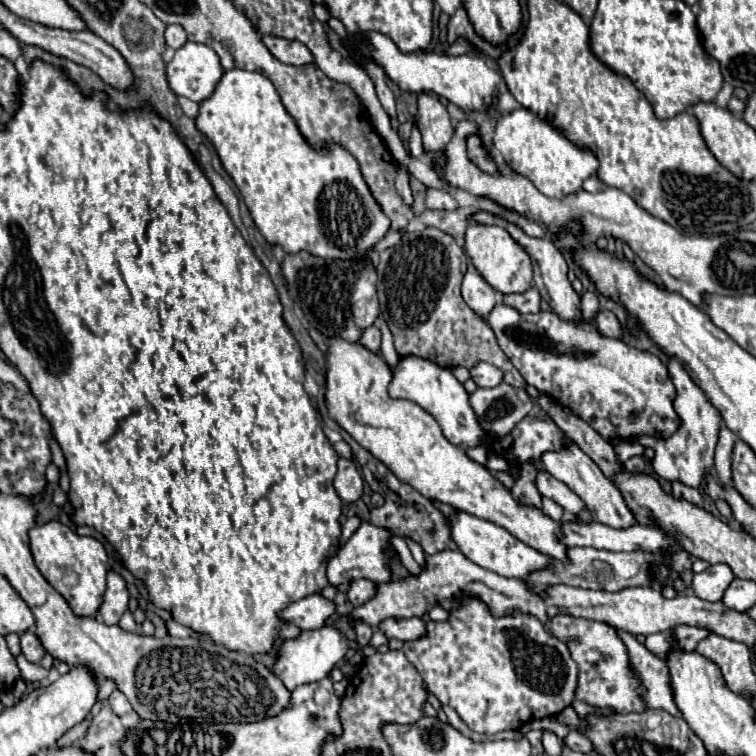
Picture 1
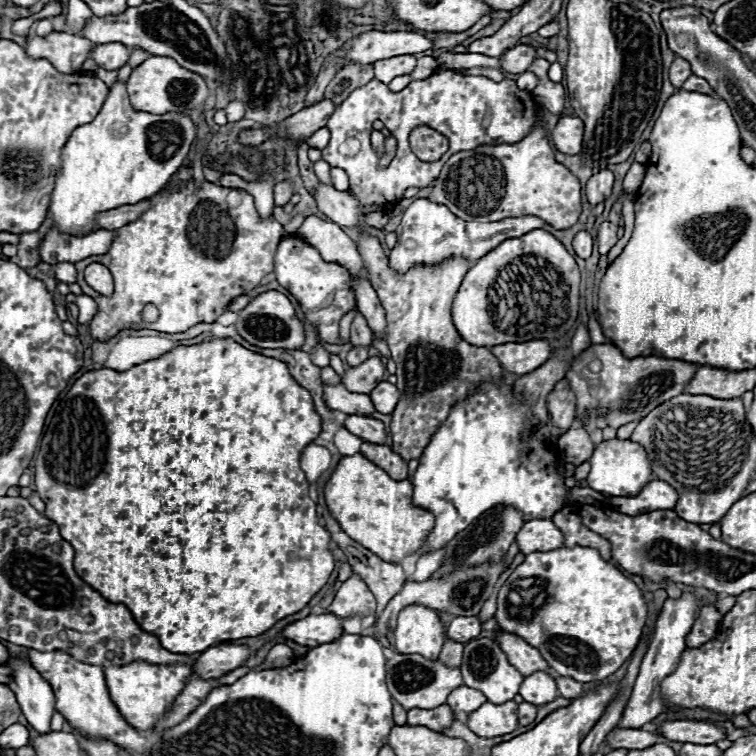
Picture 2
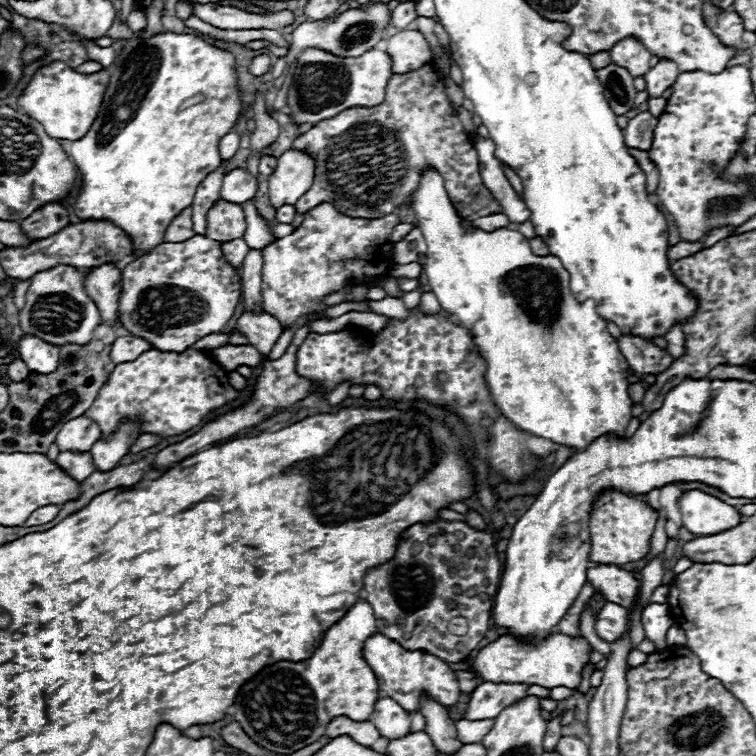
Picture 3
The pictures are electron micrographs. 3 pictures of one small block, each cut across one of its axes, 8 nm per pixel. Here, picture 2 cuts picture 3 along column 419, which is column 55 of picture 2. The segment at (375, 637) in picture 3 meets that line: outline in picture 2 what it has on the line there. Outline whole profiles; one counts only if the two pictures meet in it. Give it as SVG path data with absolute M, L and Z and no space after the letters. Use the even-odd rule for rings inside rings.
M28 650L30 664L42 674L42 678L52 686L54 698L56 698L56 710L84 736L88 738L106 738L116 742L118 746L126 750L136 750L138 754L146 754L146 738L136 732L118 712L118 708L112 704L102 666L84 664L72 658L70 654L56 650L56 652L38 652Z

